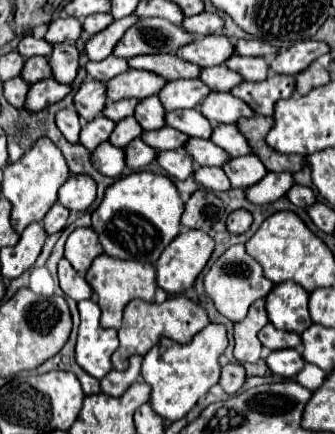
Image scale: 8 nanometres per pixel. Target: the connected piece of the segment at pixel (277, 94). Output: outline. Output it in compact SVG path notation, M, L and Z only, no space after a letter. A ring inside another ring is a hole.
M268 75L264 81L256 81L256 83L248 83L242 81L240 85L236 85L230 93L234 97L240 97L242 101L246 101L246 105L258 113L258 115L272 115L274 111L274 103L278 99L288 99L294 93L294 77L290 75Z

